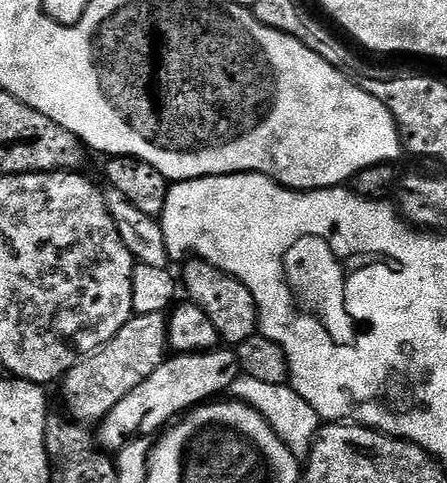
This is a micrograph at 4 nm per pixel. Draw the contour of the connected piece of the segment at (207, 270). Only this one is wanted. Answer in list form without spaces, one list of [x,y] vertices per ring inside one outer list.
[[[200,259],[186,260],[183,268],[183,289],[189,292],[188,300],[206,313],[207,319],[214,324],[215,331],[226,346],[242,345],[258,332],[257,304],[242,281]]]

